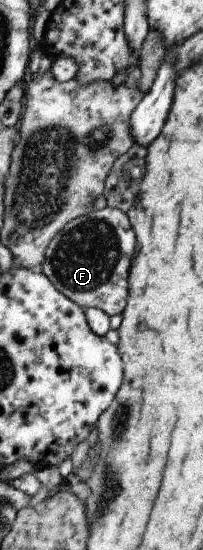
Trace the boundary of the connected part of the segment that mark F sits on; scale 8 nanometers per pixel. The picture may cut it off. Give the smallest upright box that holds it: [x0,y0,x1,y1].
[41,206,135,314]

